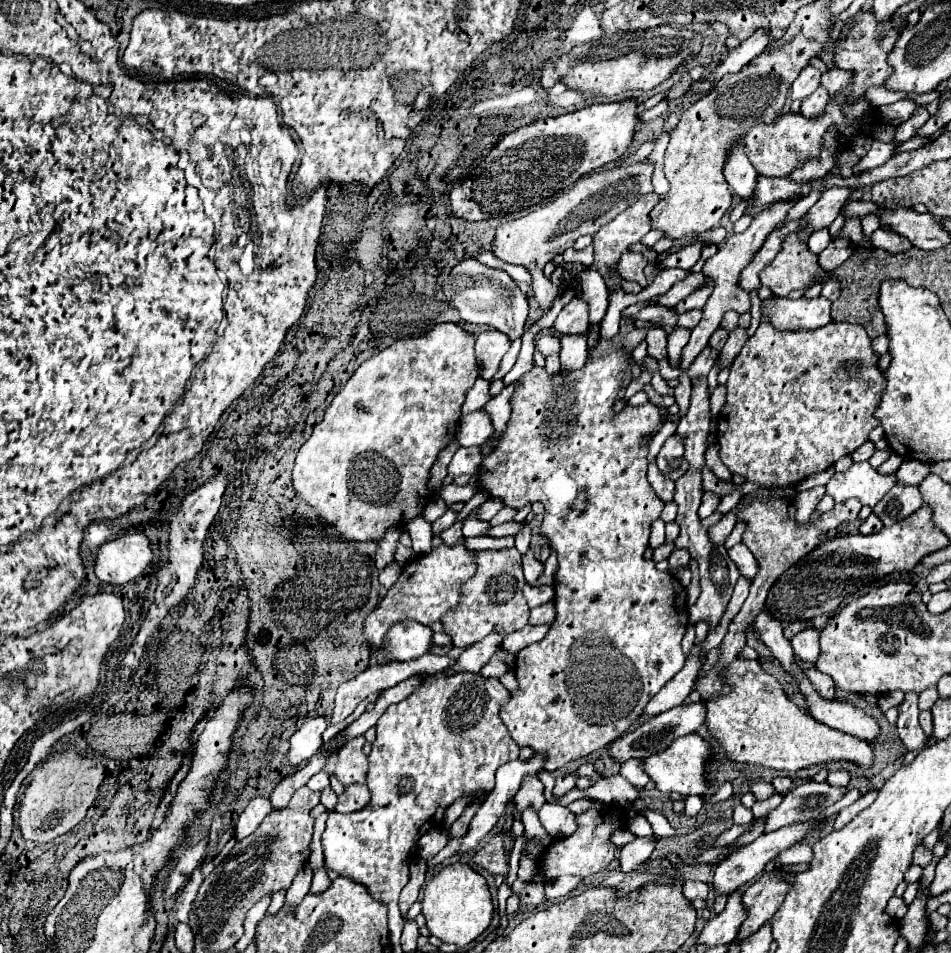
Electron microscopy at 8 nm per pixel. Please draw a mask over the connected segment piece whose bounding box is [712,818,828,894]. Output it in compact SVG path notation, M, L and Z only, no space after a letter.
M812 818L812 820L808 820L808 824L790 824L788 828L780 828L780 830L776 830L776 832L762 834L762 836L756 838L752 844L744 846L744 848L738 850L736 854L730 854L728 858L724 858L724 860L718 864L718 868L716 868L716 872L714 872L714 880L712 880L716 892L718 892L718 894L732 894L734 890L738 890L740 886L744 886L746 882L750 882L750 880L754 880L756 876L760 876L760 874L764 872L764 866L766 866L772 858L776 858L782 850L794 846L796 842L802 842L802 840L806 840L806 838L816 836L826 824L828 824L828 818L822 818L822 820Z

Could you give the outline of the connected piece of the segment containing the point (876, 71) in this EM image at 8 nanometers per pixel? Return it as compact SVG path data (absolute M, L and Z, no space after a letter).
M862 12L862 16L856 20L854 26L842 30L842 44L834 50L834 62L838 68L844 70L852 70L854 78L852 84L848 86L848 90L844 92L848 98L856 98L856 96L864 96L866 88L872 84L884 84L884 80L892 74L892 68L886 62L888 52L892 50L898 34L894 30L892 20L886 22L878 22L872 12Z

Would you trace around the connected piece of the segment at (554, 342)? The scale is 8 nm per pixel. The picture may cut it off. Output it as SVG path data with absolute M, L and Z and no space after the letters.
M542 336L538 342L536 342L536 350L546 358L546 356L552 356L552 354L556 354L556 356L560 356L560 352L562 352L562 346L560 346L560 340L556 338L556 336Z

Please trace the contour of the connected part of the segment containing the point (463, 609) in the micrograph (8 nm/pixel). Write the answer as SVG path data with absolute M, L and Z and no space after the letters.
M516 548L484 550L476 560L478 560L478 570L472 576L472 580L468 580L462 586L460 604L442 618L446 634L452 636L454 646L462 646L462 648L480 642L492 632L500 636L508 636L524 628L530 618L530 608L522 594L522 586L524 586L522 564L520 564L522 554Z

